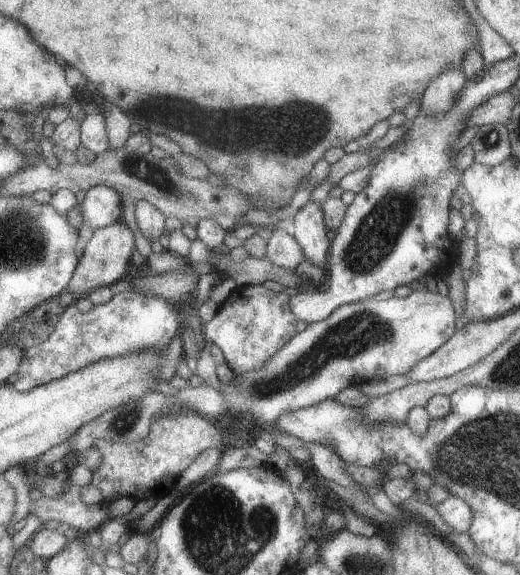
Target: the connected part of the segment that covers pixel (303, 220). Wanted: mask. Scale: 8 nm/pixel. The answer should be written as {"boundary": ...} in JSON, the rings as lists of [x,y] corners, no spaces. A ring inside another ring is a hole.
{"boundary":[[[308,202],[294,215],[294,234],[305,258],[318,267],[327,267],[330,241],[321,203]]]}

